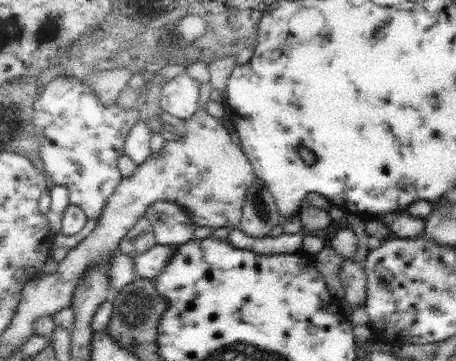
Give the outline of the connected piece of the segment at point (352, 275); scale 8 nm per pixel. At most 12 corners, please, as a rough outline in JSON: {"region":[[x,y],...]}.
{"region":[[349,258],[340,267],[343,303],[357,308],[367,298],[363,266]]}

